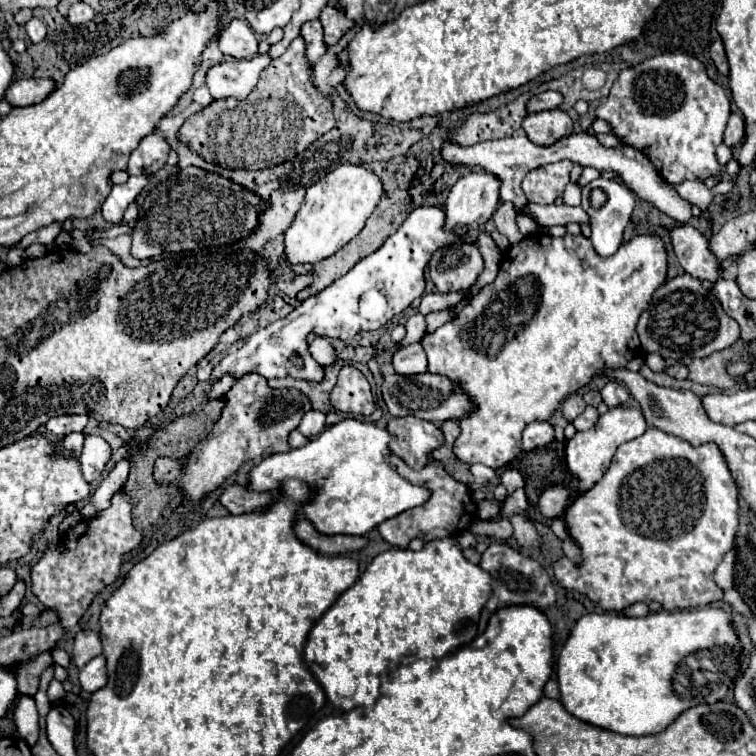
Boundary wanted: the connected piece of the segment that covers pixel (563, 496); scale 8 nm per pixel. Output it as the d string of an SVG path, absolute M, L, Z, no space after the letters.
M553 486L553 488L545 490L541 500L539 500L539 510L543 512L543 516L557 518L563 512L569 494L571 492L567 488L563 488L563 486Z

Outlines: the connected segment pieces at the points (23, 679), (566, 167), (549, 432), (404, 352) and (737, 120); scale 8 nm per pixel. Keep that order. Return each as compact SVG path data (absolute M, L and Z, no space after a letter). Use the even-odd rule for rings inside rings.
M41 652L33 660L23 662L21 666L17 666L15 668L15 678L17 678L17 690L19 690L19 694L35 696L37 688L39 688L39 678L41 678L43 670L49 668L51 664L53 664L51 654L49 652Z
M559 160L553 164L539 166L523 178L523 192L529 202L553 204L569 182L569 172L573 168L571 160Z
M533 422L523 432L523 450L547 446L553 442L553 426L549 422Z
M411 344L407 348L401 348L393 356L393 366L397 374L405 374L405 376L427 372L427 356L421 350L421 344Z
M731 114L731 118L729 118L729 124L727 124L727 128L725 128L725 136L723 136L723 142L729 146L729 148L733 148L741 138L743 138L743 134L745 134L745 122L743 122L743 118L739 116L739 114Z

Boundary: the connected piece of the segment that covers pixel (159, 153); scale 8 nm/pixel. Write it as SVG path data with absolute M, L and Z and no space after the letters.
M155 130L149 136L145 136L139 148L131 154L127 172L131 176L133 174L155 174L165 166L169 152L171 152L171 146L163 138L163 132Z

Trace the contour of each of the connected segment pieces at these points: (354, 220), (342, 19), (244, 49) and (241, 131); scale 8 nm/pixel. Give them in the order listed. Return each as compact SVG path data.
M341 164L331 170L321 182L307 190L305 202L293 224L285 232L285 258L289 264L313 264L333 256L351 238L355 238L373 214L381 198L381 180L365 166Z
M325 6L325 10L321 12L319 20L321 20L323 30L325 30L325 38L323 40L325 40L327 46L337 44L341 40L341 36L347 34L355 26L353 20L349 20L341 10L337 10L333 6Z
M231 20L219 32L219 50L237 60L257 54L257 36L245 20Z
M297 36L287 48L287 52L281 58L271 60L269 66L261 72L257 88L253 90L253 94L249 94L245 102L237 102L235 98L211 102L209 106L205 106L203 110L187 118L187 122L179 130L179 140L189 144L207 162L219 164L223 168L263 170L263 168L273 168L273 166L279 166L295 158L299 152L307 150L311 142L315 142L319 136L323 136L333 126L335 126L333 102L329 96L323 96L315 88L313 70L305 56L305 40L303 36Z

